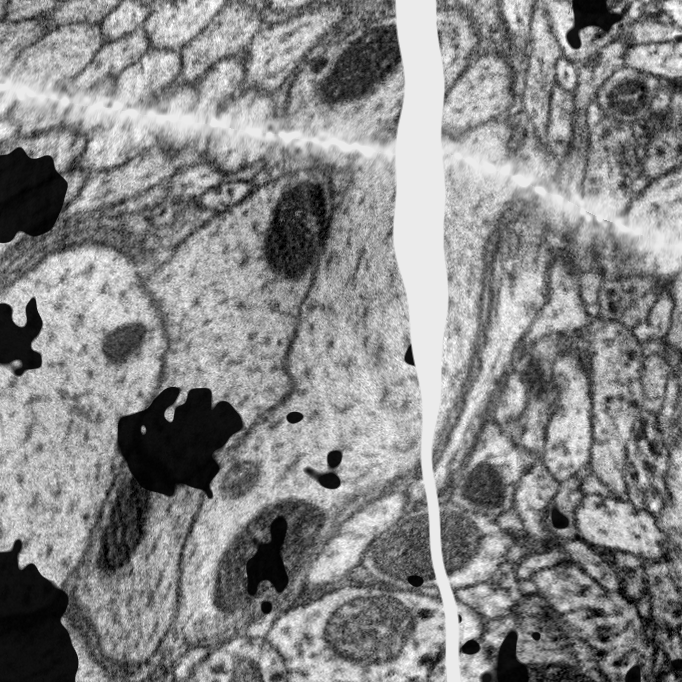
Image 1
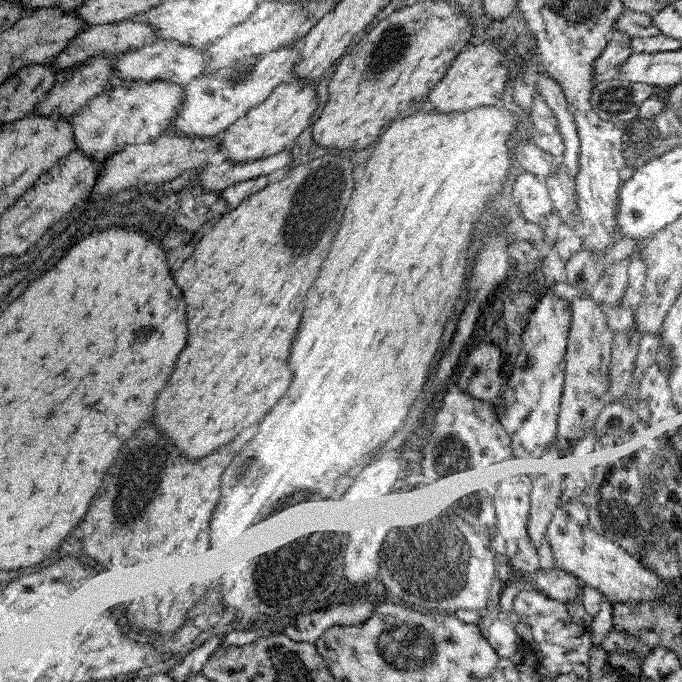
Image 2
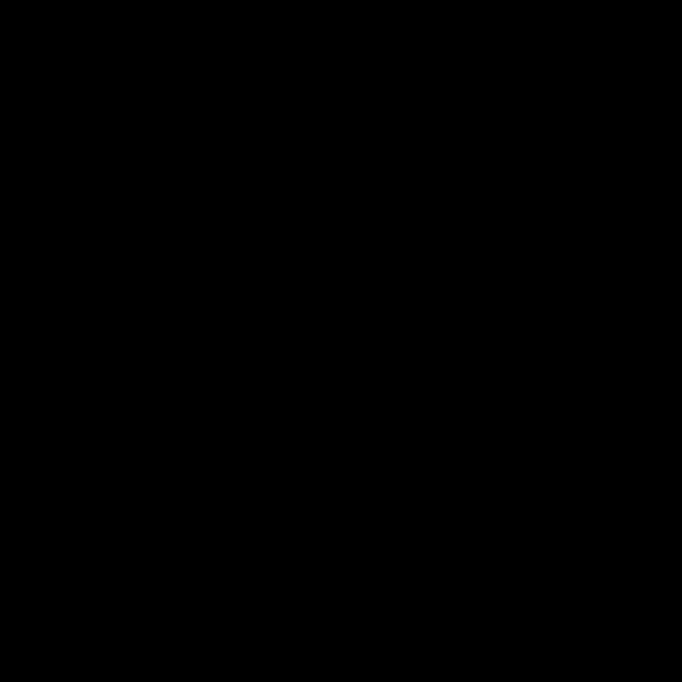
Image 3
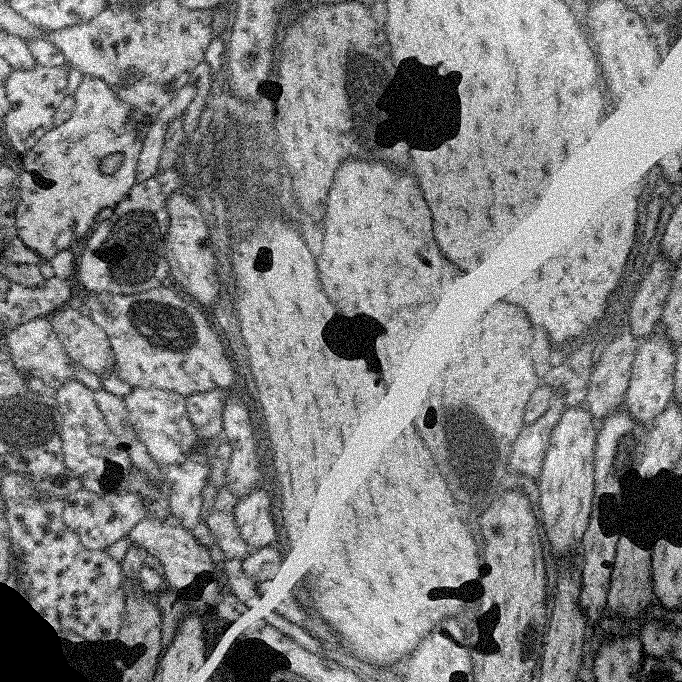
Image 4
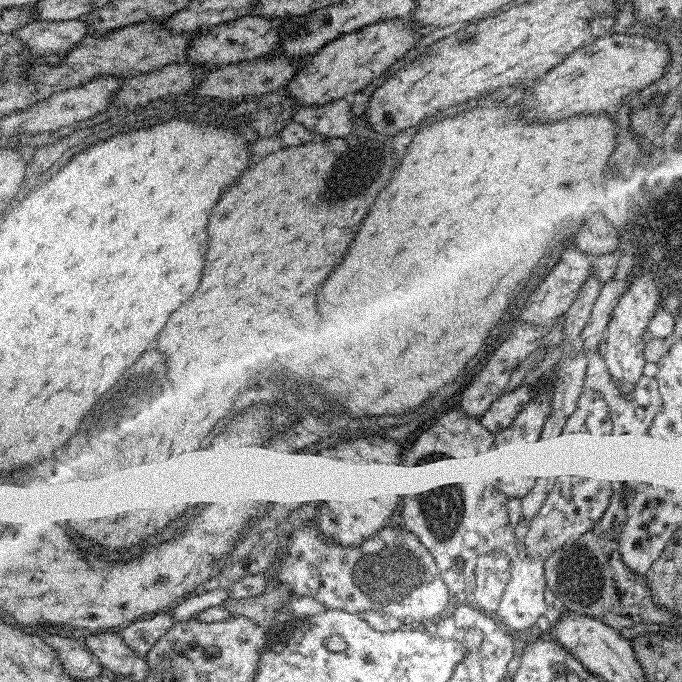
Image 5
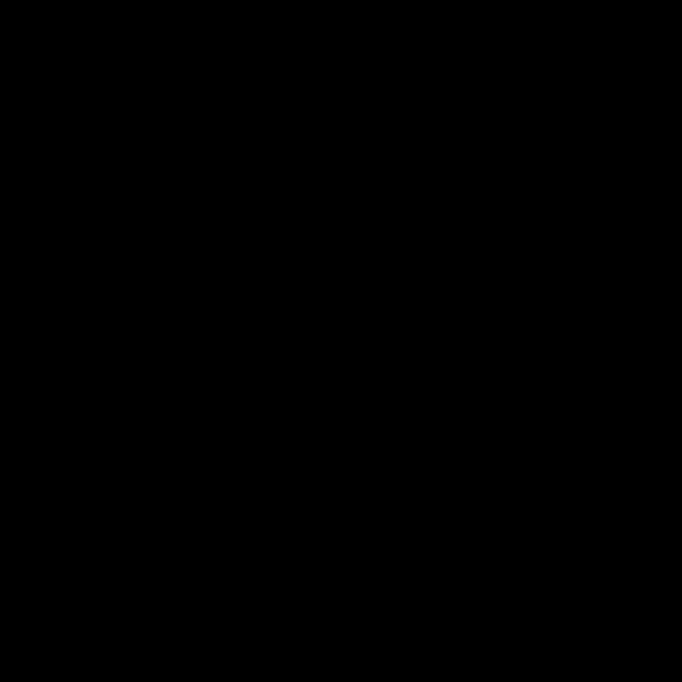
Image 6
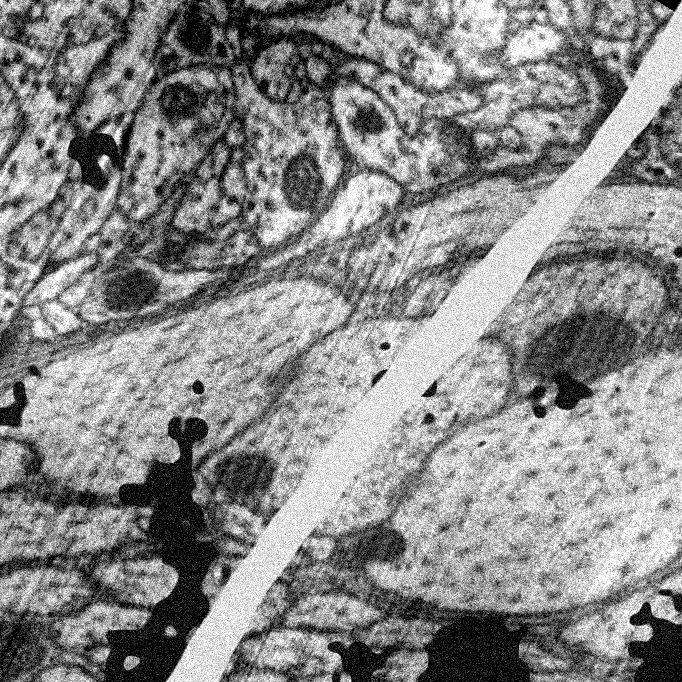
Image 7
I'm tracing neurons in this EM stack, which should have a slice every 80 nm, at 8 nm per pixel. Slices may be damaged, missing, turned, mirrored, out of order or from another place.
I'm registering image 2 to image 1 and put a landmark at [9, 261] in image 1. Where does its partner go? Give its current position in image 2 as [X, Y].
[43, 257]

